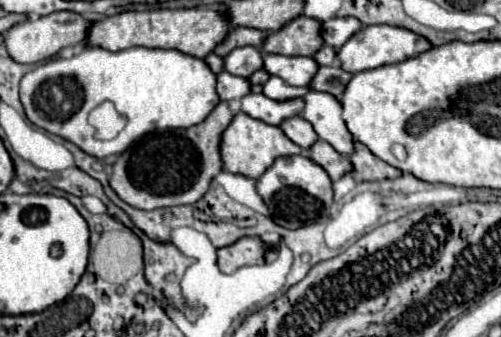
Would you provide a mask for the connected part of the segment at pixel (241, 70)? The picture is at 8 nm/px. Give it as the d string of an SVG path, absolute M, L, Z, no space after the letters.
M243 46L231 50L225 58L225 70L233 76L251 76L255 70L261 70L263 66L263 52L253 48L253 46Z

